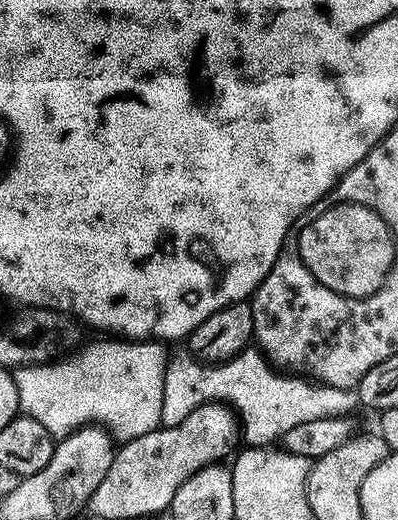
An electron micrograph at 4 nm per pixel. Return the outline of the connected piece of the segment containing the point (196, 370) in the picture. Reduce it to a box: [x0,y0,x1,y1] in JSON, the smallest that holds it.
[162,348,357,448]

